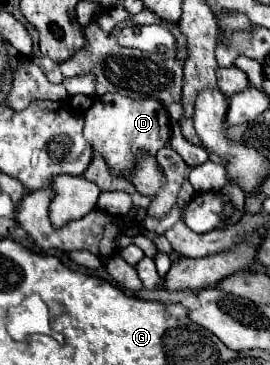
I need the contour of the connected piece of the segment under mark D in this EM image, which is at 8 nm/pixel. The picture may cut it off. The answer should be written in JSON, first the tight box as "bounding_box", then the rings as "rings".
{"bounding_box":[83,93,171,177],"rings":[[[107,93],[95,97],[91,109],[85,113],[83,137],[107,159],[115,173],[129,177],[129,169],[133,169],[137,155],[155,155],[169,141],[171,123],[165,107],[155,99],[129,99],[119,93]]]}

